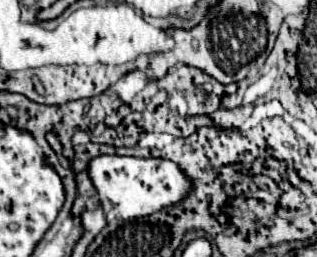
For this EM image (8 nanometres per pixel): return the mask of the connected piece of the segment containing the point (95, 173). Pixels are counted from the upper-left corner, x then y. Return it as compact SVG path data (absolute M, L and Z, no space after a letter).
M101 155L89 163L91 181L103 203L131 203L135 215L147 217L169 205L175 205L191 193L191 179L177 167L177 163L159 157L121 157L121 155Z

